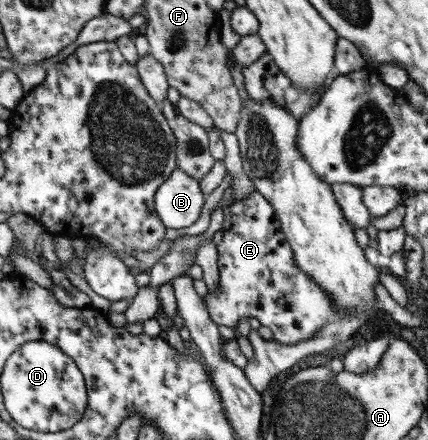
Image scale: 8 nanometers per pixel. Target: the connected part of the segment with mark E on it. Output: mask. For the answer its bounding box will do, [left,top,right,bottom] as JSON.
[204,190,341,345]

